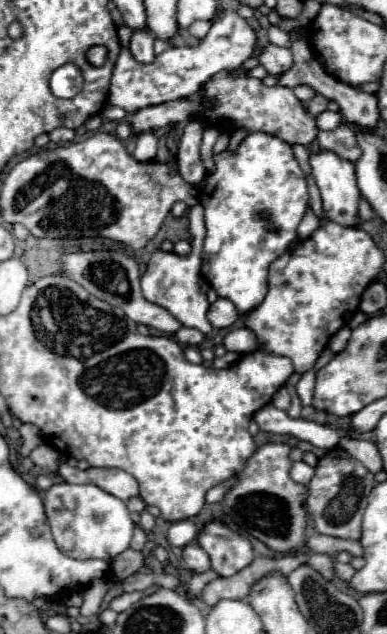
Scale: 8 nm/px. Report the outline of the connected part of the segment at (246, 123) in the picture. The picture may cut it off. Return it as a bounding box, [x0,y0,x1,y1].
[204,71,328,145]

